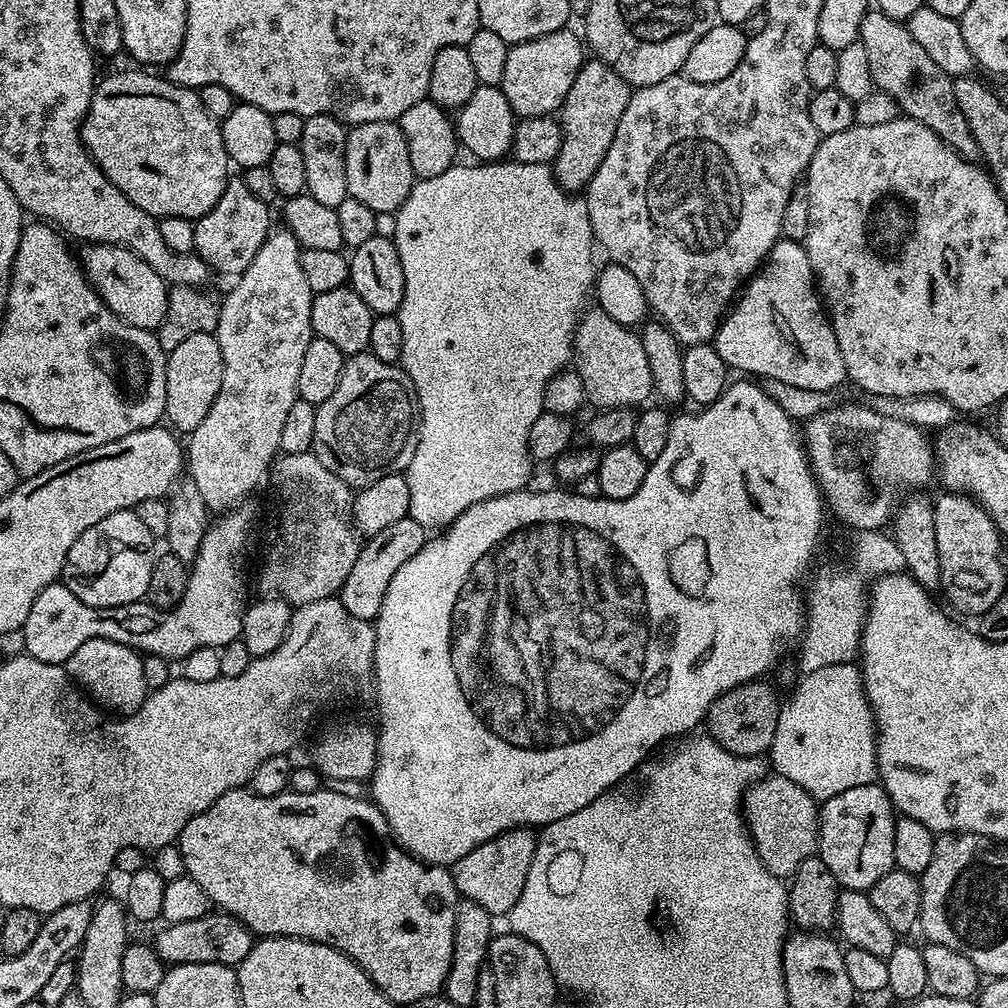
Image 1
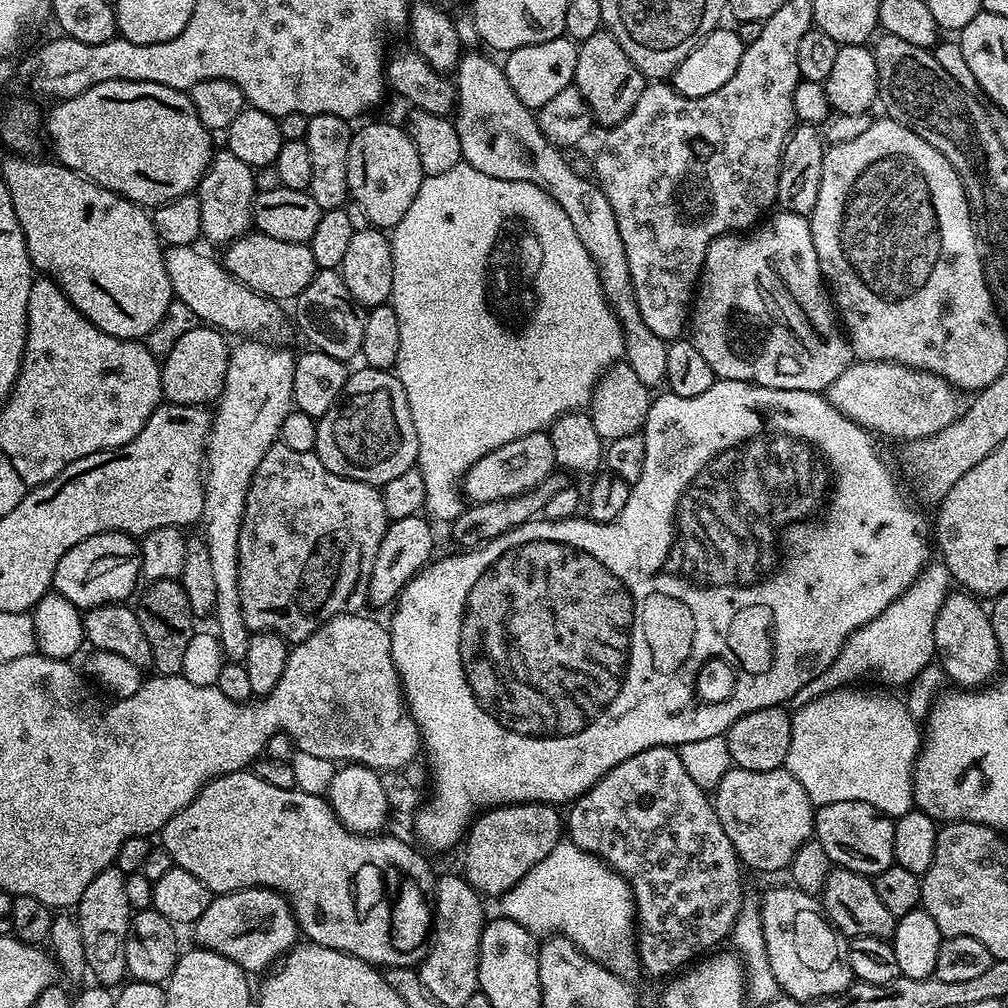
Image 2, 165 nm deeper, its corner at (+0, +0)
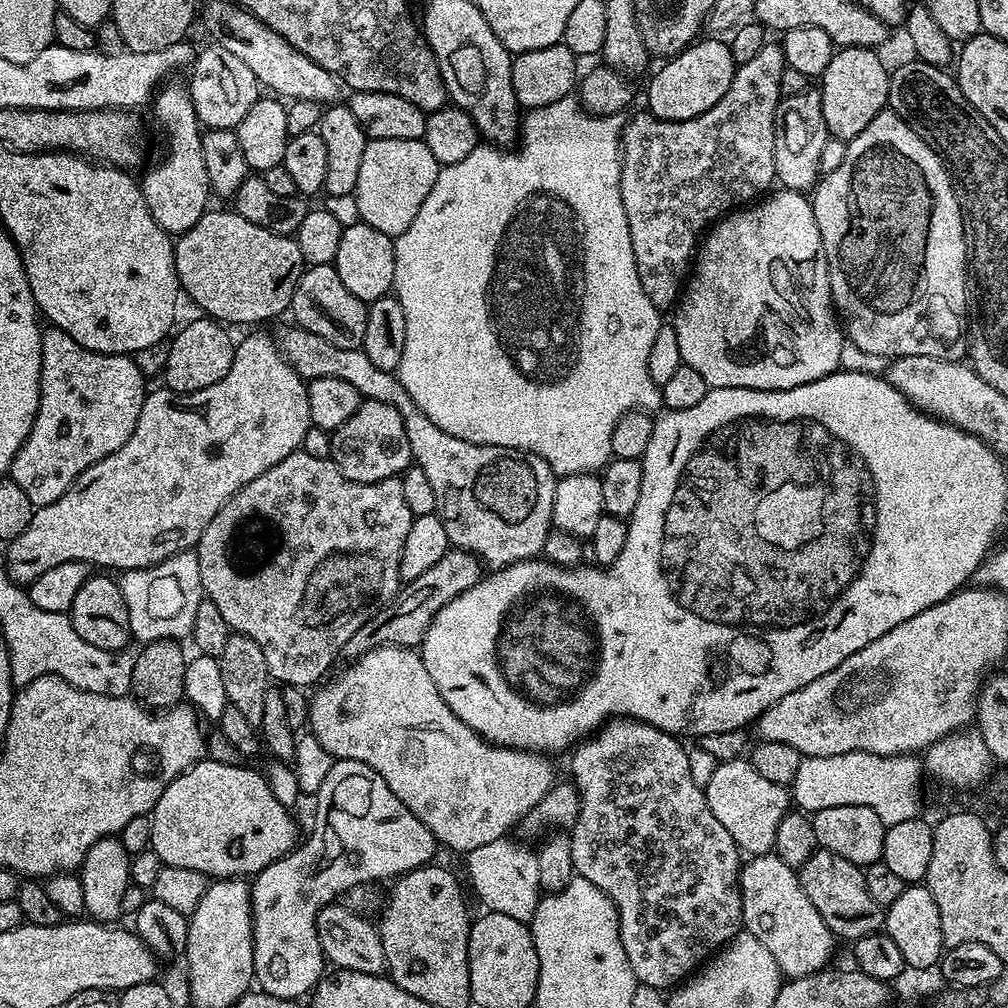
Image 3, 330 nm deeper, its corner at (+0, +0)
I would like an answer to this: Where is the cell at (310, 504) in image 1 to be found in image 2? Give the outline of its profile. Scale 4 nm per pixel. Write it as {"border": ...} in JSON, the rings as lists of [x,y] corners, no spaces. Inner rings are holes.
{"border":[[[279,442],[272,444],[270,450],[266,450],[266,458],[262,458],[262,462],[258,464],[258,470],[248,487],[242,518],[242,534],[238,534],[238,594],[242,598],[242,614],[246,618],[249,633],[277,632],[283,640],[299,642],[310,638],[310,634],[314,634],[330,618],[359,613],[363,609],[360,607],[368,604],[370,570],[374,570],[378,546],[382,546],[382,538],[390,523],[380,494],[381,489],[377,485],[351,480],[326,470],[326,466],[322,466],[315,452],[290,450],[290,446]]]}

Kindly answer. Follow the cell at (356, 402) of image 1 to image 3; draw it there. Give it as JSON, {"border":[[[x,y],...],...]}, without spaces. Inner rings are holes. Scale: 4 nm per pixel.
{"border":[[[364,400],[342,422],[342,426],[331,433],[331,459],[354,482],[378,482],[391,476],[400,476],[404,469],[413,463],[410,442],[406,438],[406,426],[402,422],[402,414],[394,410],[386,402]]]}

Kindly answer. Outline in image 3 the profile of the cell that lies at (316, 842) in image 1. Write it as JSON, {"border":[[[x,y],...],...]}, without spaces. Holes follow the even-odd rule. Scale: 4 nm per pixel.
{"border":[[[202,758],[162,790],[162,798],[158,798],[150,813],[150,846],[158,854],[161,865],[198,870],[209,878],[252,878],[297,847],[296,820],[290,808],[278,802],[261,773],[259,776],[254,769],[246,767],[243,763],[224,765]]]}

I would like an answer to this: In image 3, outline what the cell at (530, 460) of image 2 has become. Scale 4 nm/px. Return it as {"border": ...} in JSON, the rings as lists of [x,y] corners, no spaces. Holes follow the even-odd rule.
{"border":[[[292,322],[274,332],[274,339],[284,359],[306,382],[314,378],[342,378],[342,382],[350,382],[350,386],[354,386],[354,390],[358,390],[364,400],[386,402],[394,406],[398,414],[402,414],[415,467],[422,469],[426,478],[430,478],[436,499],[436,512],[446,526],[448,542],[452,548],[469,552],[492,570],[505,568],[514,562],[534,560],[543,553],[547,536],[553,531],[552,507],[558,477],[541,456],[536,456],[533,452],[520,452],[517,448],[466,442],[462,438],[454,438],[454,434],[438,430],[438,426],[434,426],[434,422],[430,422],[430,418],[426,418],[426,414],[418,410],[410,394],[406,394],[399,375],[378,370],[378,366],[374,366],[374,362],[366,358],[363,348],[334,346],[334,342],[326,342],[326,338],[318,338],[318,334],[310,334],[310,330]]]}

